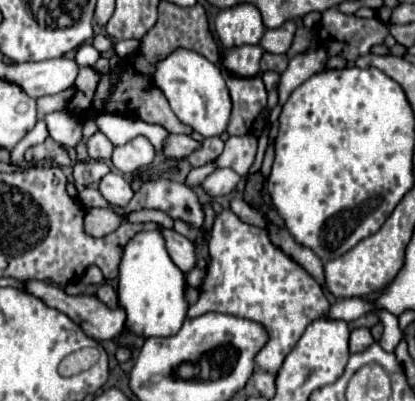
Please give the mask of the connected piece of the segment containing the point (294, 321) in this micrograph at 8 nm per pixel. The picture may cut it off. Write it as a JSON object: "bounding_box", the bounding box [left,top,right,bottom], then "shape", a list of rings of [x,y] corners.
{"bounding_box":[187,208,331,374],"shape":[[[229,208],[219,212],[215,218],[215,224],[213,224],[213,230],[209,236],[209,258],[211,258],[211,262],[209,262],[207,274],[201,282],[201,288],[199,288],[199,300],[193,306],[189,306],[187,316],[195,318],[195,316],[201,316],[207,312],[221,312],[221,314],[231,314],[231,316],[249,318],[253,322],[259,322],[267,330],[267,344],[257,352],[255,364],[265,372],[277,374],[285,356],[291,352],[291,348],[295,348],[295,344],[299,342],[299,336],[303,334],[307,324],[317,318],[323,318],[323,312],[327,312],[327,308],[331,308],[325,292],[293,258],[289,258],[281,248],[277,248],[269,240],[267,232],[263,228],[243,222]]]}

